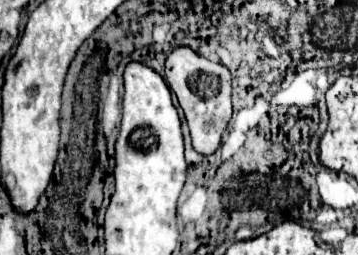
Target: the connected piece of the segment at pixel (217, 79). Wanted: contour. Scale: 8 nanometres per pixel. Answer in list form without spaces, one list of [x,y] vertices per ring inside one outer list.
[[[178,47],[166,59],[166,83],[176,93],[178,103],[184,111],[194,149],[202,155],[212,155],[220,147],[222,133],[232,117],[230,71],[220,63],[212,63],[200,57],[188,47]]]

